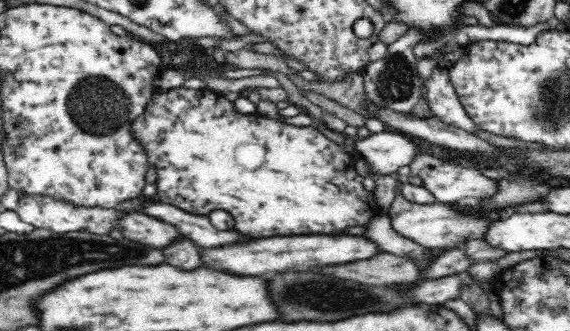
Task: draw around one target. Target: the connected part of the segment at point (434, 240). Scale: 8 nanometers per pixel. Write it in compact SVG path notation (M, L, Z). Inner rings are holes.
M396 189L396 199L392 202L387 212L390 224L396 234L408 239L424 248L459 248L464 241L472 237L482 240L484 233L488 231L488 225L495 220L493 218L480 218L480 216L466 216L460 214L457 209L452 209L451 204L434 203L434 205L418 205L406 201Z

